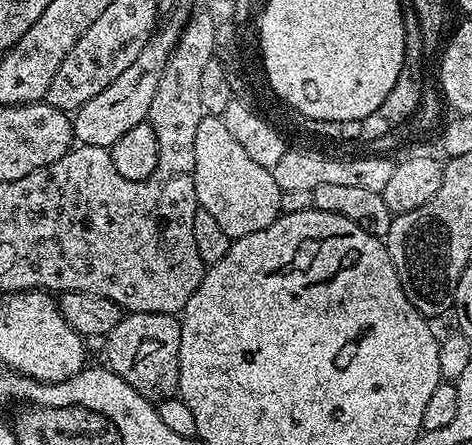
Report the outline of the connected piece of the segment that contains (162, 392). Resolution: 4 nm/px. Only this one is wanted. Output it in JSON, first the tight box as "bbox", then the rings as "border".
{"bbox":[105,312,182,402],"border":[[[131,312],[123,315],[106,337],[105,367],[116,373],[136,394],[157,402],[171,399],[178,390],[180,330],[182,321],[174,314]]]}

